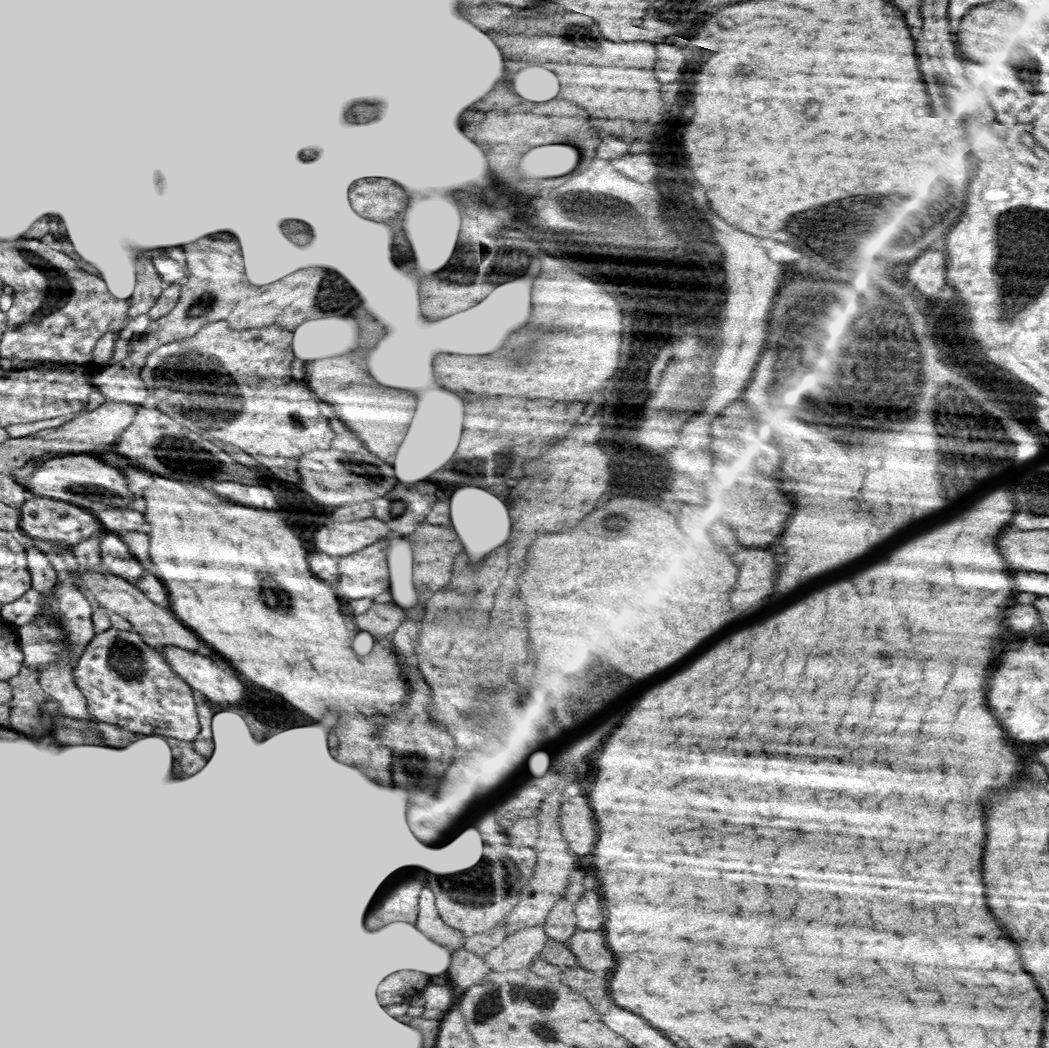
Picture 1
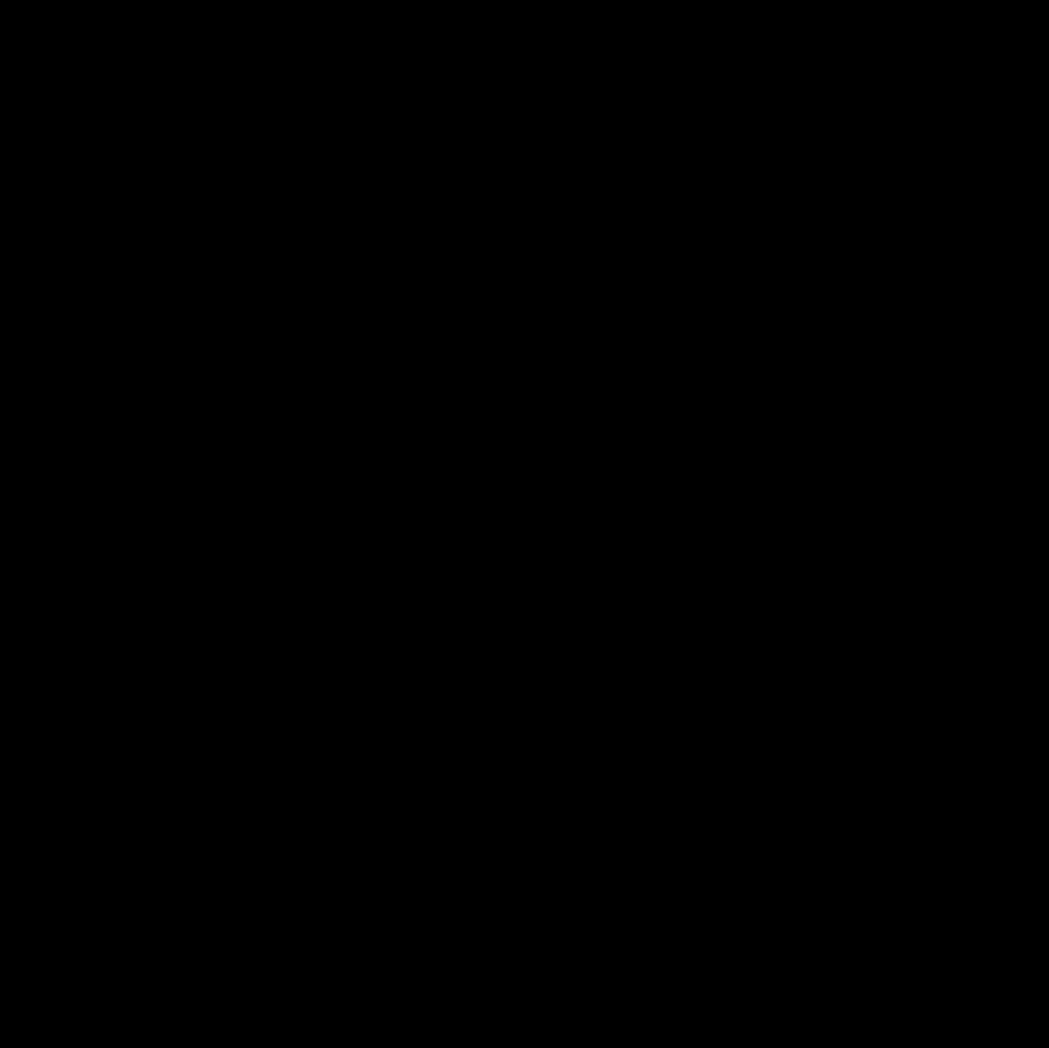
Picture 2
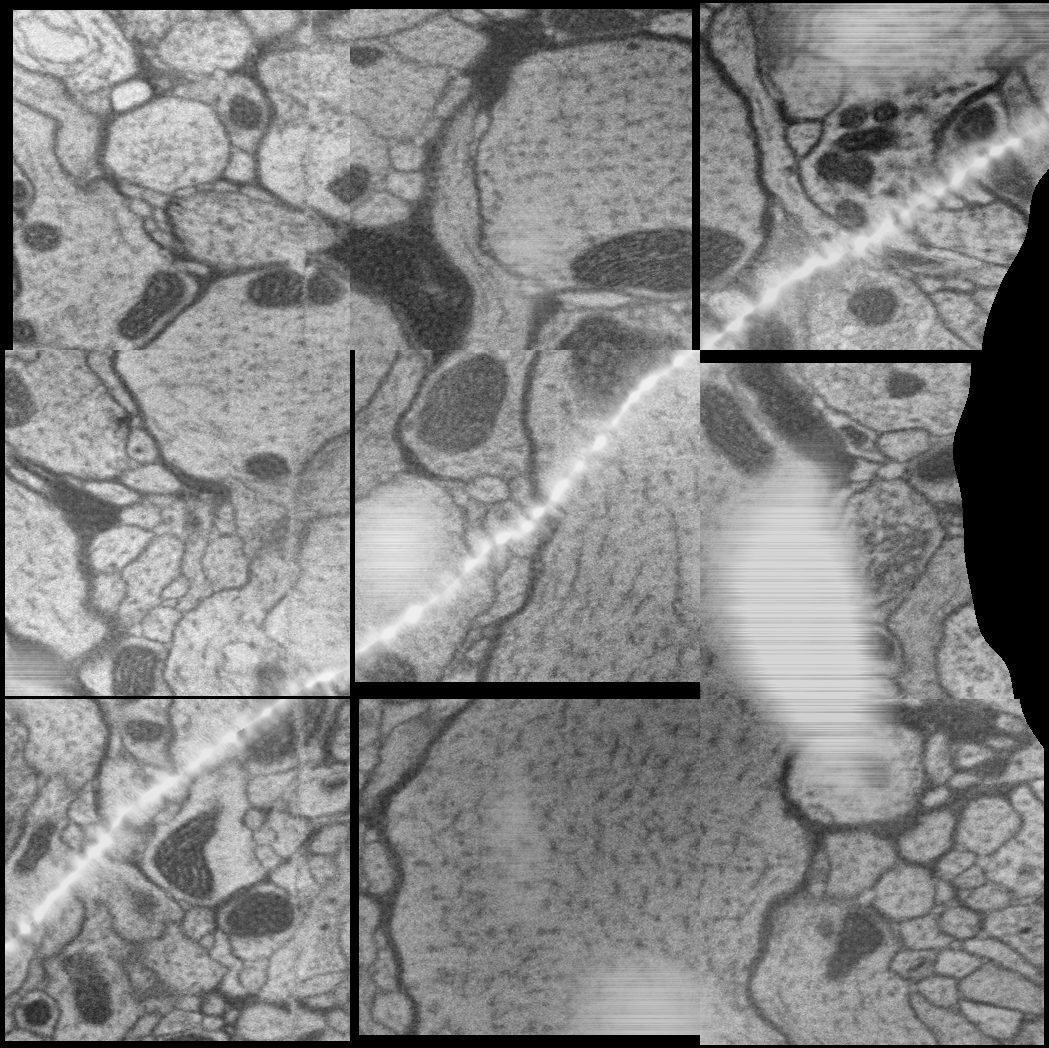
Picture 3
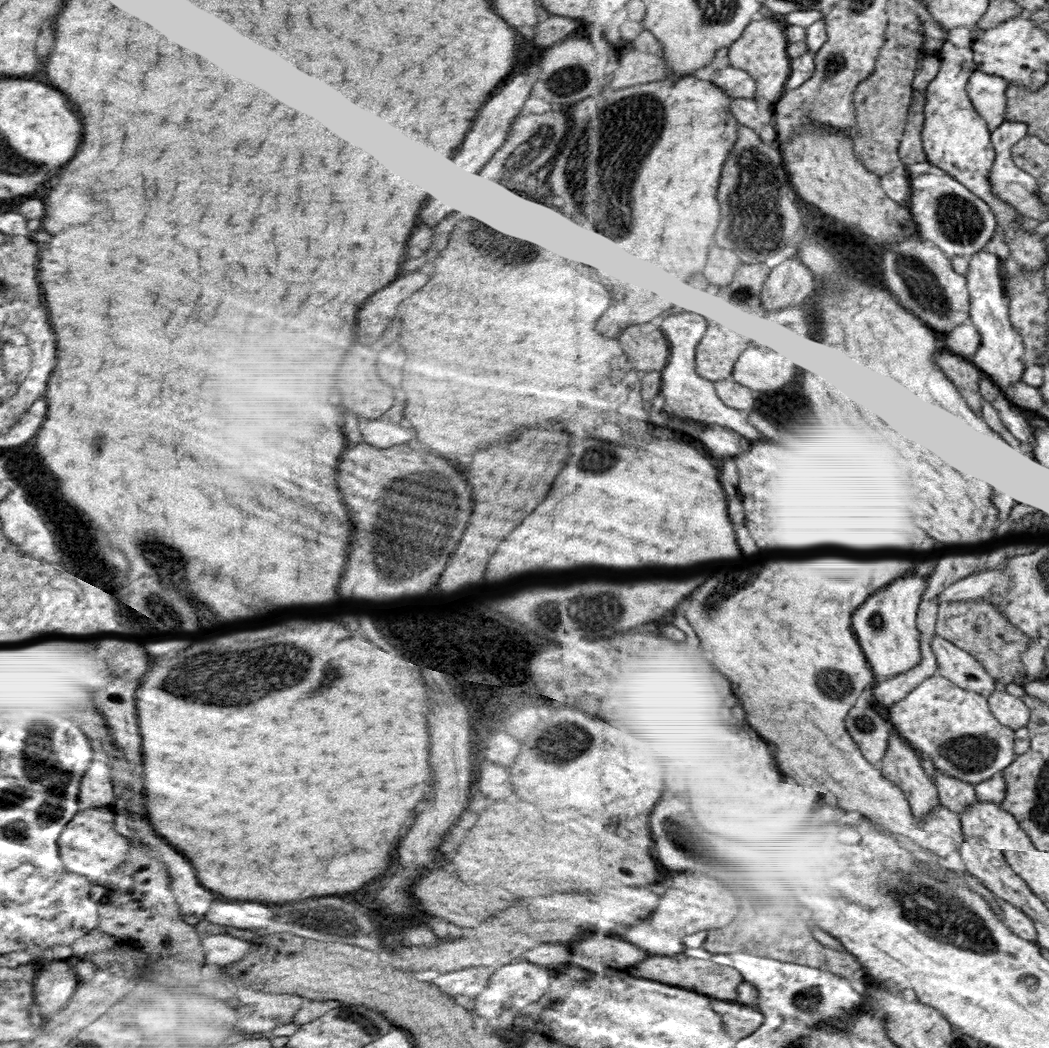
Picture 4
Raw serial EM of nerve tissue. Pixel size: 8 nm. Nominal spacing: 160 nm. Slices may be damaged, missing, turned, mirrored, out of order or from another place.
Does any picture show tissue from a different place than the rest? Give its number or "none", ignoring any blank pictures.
none

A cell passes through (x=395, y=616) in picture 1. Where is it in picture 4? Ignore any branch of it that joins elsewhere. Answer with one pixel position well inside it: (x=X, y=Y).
(x=721, y=267)

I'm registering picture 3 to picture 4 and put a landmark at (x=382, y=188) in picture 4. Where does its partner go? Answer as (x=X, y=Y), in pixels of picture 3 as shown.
(x=497, y=719)

